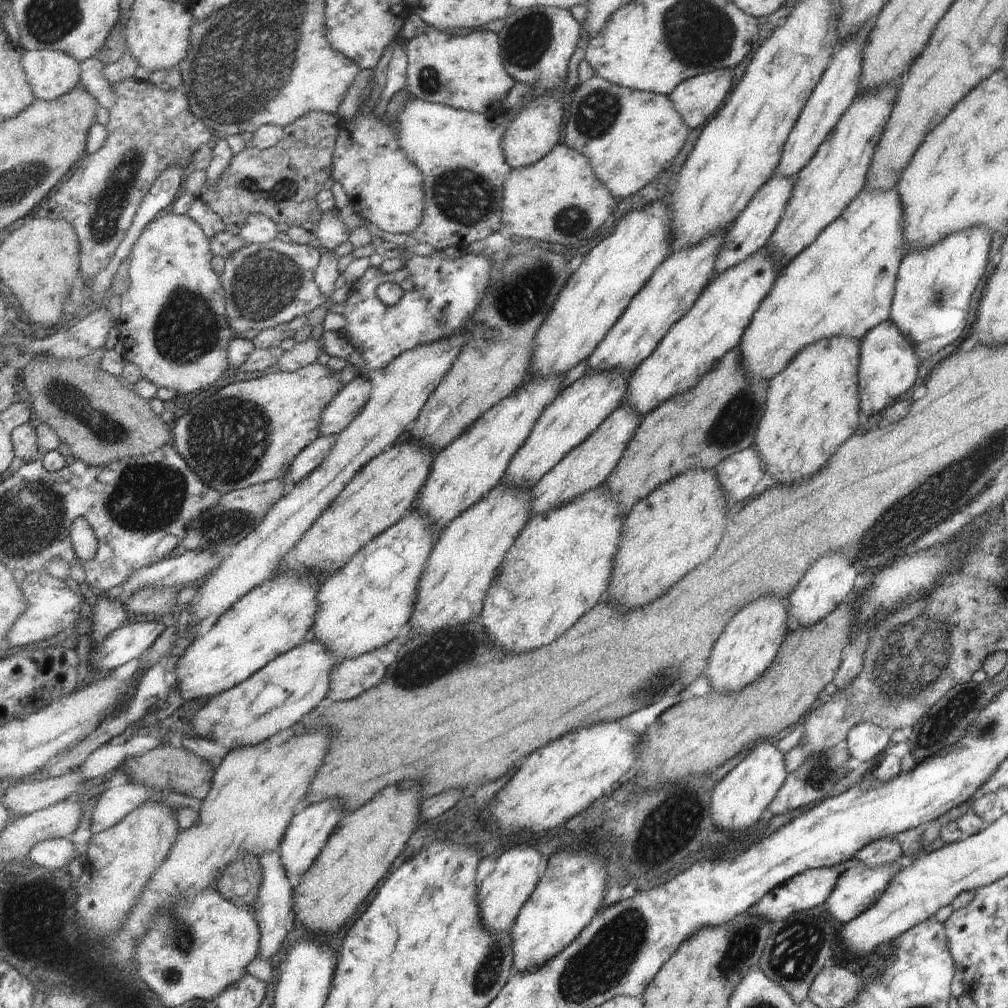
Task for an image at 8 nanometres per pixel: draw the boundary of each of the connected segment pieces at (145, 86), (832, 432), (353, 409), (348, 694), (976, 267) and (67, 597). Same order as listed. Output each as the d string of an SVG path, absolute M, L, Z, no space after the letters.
M137 78L113 83L112 89L116 99L115 103L108 108L110 119L105 125L107 144L95 154L83 156L69 180L60 182L59 186L49 194L47 201L43 202L43 206L34 209L37 210L35 212L37 218L43 218L43 220L65 218L73 224L81 245L80 280L91 280L109 266L121 242L125 240L127 232L133 228L138 210L159 176L171 166L181 166L187 173L191 167L193 154L201 146L209 144L216 134L200 117L193 114L188 97L183 90L166 91L150 80L142 81Z
M855 337L825 338L801 348L793 360L771 380L768 380L765 408L757 422L756 434L753 436L752 449L757 452L763 475L772 481L770 489L781 488L785 484L803 484L815 478L827 460L837 452L837 447L849 438L858 424L863 420L859 412L857 394L857 366L859 364L859 340Z
M359 373L350 383L343 386L333 402L325 407L321 416L321 435L329 436L343 432L367 406L371 398L372 382Z
M374 653L339 662L331 672L328 703L357 698L359 694L379 686L388 667Z
M971 226L941 238L925 250L913 250L901 259L889 316L919 360L927 359L947 344L953 344L963 334L971 296L985 272L989 242L993 237L985 226Z
M47 570L35 572L35 574L26 575L21 582L21 590L23 590L27 608L23 616L9 630L7 642L11 646L11 651L17 647L35 646L37 642L57 636L59 632L79 623L79 612L84 599L81 594L73 592L63 579L52 576Z

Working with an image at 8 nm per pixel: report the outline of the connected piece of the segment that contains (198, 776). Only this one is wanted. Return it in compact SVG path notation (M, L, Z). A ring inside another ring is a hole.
M165 742L141 755L130 756L121 770L131 784L139 784L165 792L176 792L199 800L207 798L216 774L216 770L207 760L203 760L182 746L165 744Z

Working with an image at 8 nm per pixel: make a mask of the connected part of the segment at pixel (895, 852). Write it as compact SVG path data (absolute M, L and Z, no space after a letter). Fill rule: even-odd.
M886 836L860 848L854 858L856 862L865 866L879 866L879 864L899 861L902 858L902 852L895 839L892 836Z

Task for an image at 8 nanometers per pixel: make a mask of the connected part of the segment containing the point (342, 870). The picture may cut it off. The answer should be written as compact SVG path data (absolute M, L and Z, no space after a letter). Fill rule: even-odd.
M405 780L381 790L369 804L347 814L313 866L293 892L293 912L304 928L314 932L339 932L359 910L377 884L389 876L397 856L413 836L421 816L423 786Z

